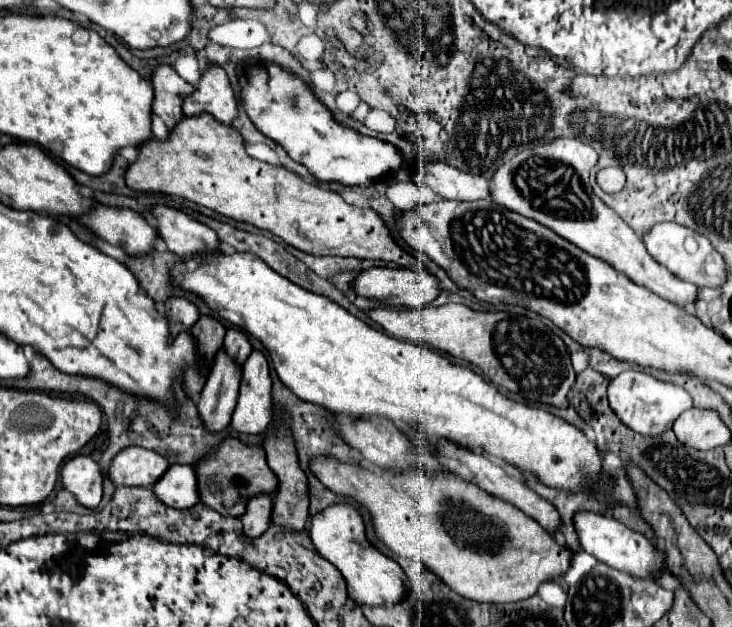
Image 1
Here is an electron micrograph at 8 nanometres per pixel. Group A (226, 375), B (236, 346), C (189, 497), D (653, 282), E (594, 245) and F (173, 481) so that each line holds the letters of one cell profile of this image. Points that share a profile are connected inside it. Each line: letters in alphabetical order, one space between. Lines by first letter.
A
B
C F
D E

